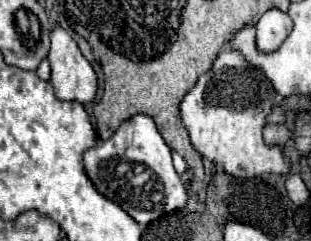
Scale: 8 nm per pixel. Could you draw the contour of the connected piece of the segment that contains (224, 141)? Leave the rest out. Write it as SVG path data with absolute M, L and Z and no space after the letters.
M222 50L210 72L202 74L196 86L184 96L180 112L182 122L190 132L192 146L210 162L222 166L228 174L238 178L254 178L260 174L288 174L290 158L284 156L284 148L268 146L262 138L262 130L274 106L282 98L272 88L270 80L260 68L248 64L236 50Z

